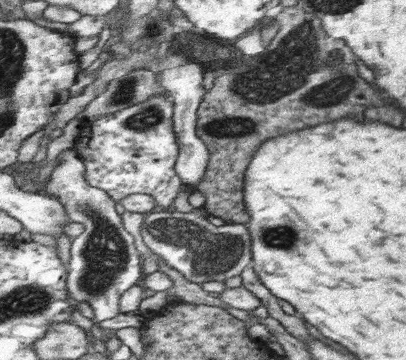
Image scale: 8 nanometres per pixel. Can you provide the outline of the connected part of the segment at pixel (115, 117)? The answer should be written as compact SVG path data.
M158 93L147 101L129 106L124 110L105 114L92 122L82 125L76 138L74 151L82 158L86 165L86 178L93 187L108 192L117 202L124 200L131 194L149 194L156 199L159 210L172 210L174 200L178 198L182 180L174 166L181 153L181 145L177 139L177 131L173 121L175 102L165 94Z

